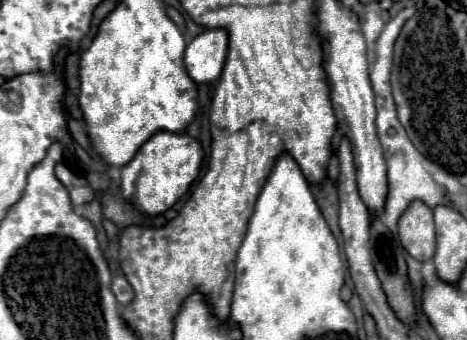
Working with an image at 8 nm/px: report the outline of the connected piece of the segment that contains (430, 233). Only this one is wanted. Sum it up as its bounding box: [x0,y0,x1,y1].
[399,201,435,261]

